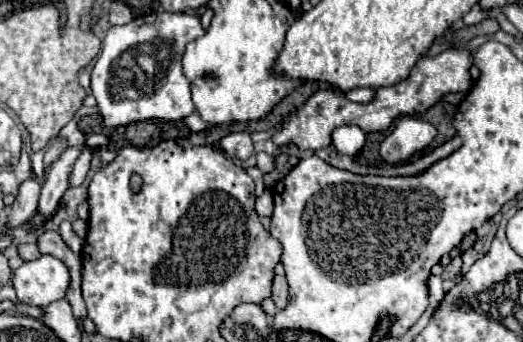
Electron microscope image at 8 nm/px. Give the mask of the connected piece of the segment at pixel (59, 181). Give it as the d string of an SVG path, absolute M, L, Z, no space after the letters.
M74 145L74 147L66 147L64 153L52 163L50 171L46 173L46 181L42 185L42 195L40 195L40 203L38 203L38 211L36 215L30 219L34 223L34 227L44 225L44 221L48 217L54 215L60 197L64 195L64 191L68 189L68 177L72 173L74 161L78 159L78 155L86 149L86 145Z

